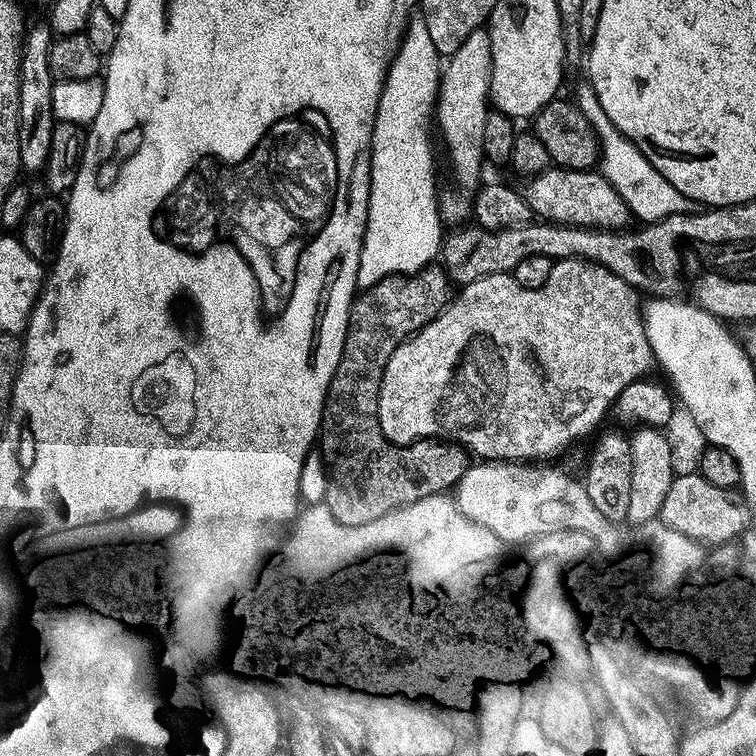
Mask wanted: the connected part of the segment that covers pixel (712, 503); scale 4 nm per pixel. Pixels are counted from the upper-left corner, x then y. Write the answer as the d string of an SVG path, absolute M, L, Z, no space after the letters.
M707 474L692 476L682 482L680 480L668 495L667 515L689 532L701 533L717 542L724 542L727 536L735 532L743 533L753 523L751 520L754 515L747 489L739 482L723 484L722 481Z

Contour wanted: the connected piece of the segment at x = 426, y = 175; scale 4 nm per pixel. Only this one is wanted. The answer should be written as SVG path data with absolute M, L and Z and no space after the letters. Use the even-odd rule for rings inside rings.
M413 14L404 28L404 39L392 55L384 76L378 110L372 123L372 181L368 203L368 228L358 262L357 285L369 288L387 276L407 276L427 268L437 259L435 200L430 162L430 127L434 86L442 53L423 15Z

